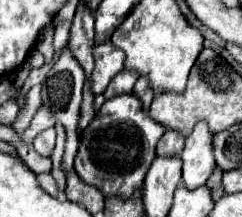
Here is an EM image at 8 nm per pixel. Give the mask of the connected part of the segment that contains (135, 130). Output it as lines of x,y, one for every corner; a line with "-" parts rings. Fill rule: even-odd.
134,93
118,95
106,101
90,125
82,131
74,171
84,183
98,187
106,197
118,195
126,199
142,187
146,171
156,155
156,143
162,135
164,127
146,113

